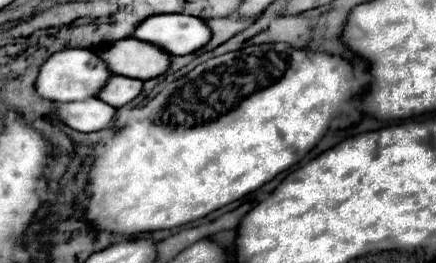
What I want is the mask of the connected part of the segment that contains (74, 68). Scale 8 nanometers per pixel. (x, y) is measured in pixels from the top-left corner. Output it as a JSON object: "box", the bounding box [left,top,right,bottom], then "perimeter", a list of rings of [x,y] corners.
{"box":[37,49,113,103],"perimeter":[[[67,49],[51,55],[51,59],[43,63],[43,71],[39,71],[37,91],[39,95],[45,95],[45,99],[59,101],[59,103],[83,101],[83,99],[95,97],[111,77],[113,73],[107,67],[107,63],[91,49]]]}

